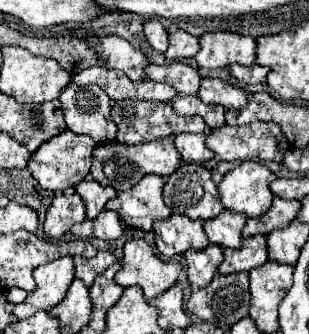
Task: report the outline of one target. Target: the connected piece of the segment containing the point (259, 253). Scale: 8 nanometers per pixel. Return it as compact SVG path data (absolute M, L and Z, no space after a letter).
M253 235L243 239L241 249L225 249L225 259L219 265L221 275L231 275L239 271L249 271L267 261L267 241L265 235Z

